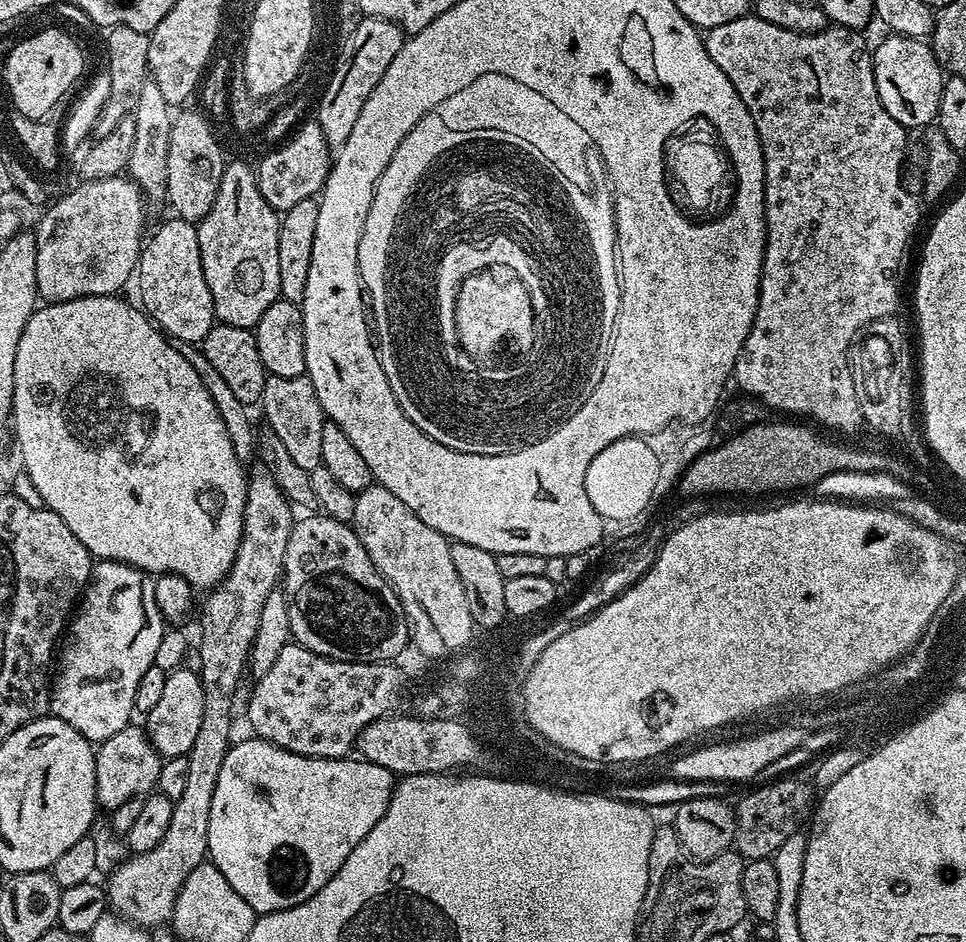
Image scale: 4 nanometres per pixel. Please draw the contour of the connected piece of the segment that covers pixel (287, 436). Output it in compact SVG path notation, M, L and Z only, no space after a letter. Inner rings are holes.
M307 375L298 378L268 376L258 404L260 408L264 407L263 419L286 445L290 459L307 472L321 467L322 426L326 423L326 417L318 402L318 394L314 394L314 386L309 382Z

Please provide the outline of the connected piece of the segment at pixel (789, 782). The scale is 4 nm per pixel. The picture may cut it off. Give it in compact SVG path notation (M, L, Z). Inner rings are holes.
M781 778L761 783L749 796L735 805L736 839L734 848L745 861L767 860L790 838L809 823L814 812L814 788L811 783L796 778Z

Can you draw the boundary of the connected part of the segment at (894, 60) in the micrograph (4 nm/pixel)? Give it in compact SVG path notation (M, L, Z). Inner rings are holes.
M895 34L885 37L880 45L872 48L874 86L878 86L878 98L886 114L890 114L890 118L894 118L894 122L901 124L904 129L927 129L938 114L938 102L942 102L945 69L940 67L940 59L932 52L928 40L915 40Z

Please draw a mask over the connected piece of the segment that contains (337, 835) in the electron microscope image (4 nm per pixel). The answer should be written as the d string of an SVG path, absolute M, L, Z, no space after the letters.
M259 738L251 739L237 739L229 747L226 758L222 758L218 786L214 786L214 802L210 802L208 856L222 878L242 894L256 913L263 914L306 902L338 874L338 866L350 858L350 850L386 814L394 774L363 758L317 760L315 756L294 754Z

